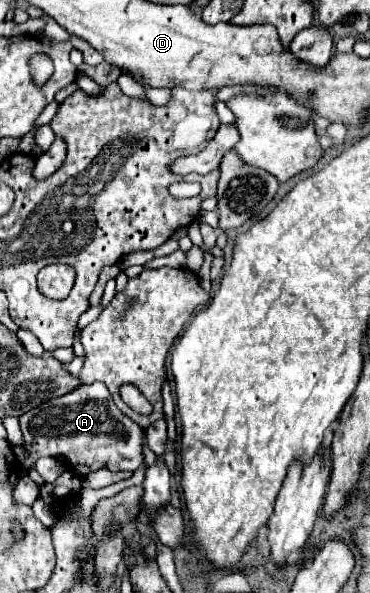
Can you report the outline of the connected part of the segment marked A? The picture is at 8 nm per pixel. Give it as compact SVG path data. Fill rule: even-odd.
M103 382L79 386L61 398L53 398L39 408L25 412L19 420L27 450L23 462L27 466L33 466L41 456L59 456L65 458L67 465L73 466L68 467L70 470L85 476L101 466L107 466L111 472L119 472L137 470L143 464L145 430L117 410L113 396Z

